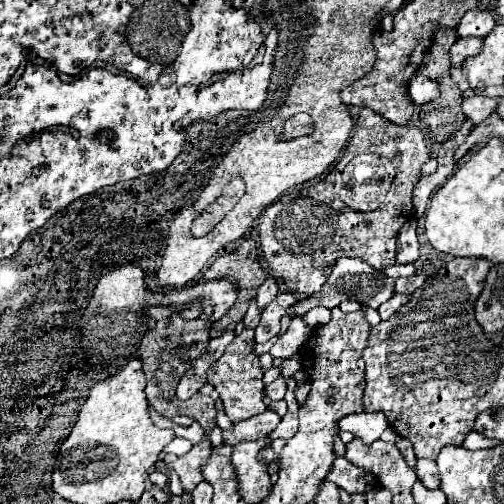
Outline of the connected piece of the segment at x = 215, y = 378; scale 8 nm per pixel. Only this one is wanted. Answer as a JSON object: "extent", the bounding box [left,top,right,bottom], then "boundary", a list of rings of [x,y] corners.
{"extent":[207,342,267,424],"boundary":[[[247,342],[243,348],[231,346],[223,352],[223,356],[207,370],[209,382],[215,386],[219,392],[223,404],[225,404],[225,414],[233,424],[239,424],[255,414],[261,414],[267,410],[263,404],[263,370],[259,364],[259,356],[253,352],[253,342]]]}

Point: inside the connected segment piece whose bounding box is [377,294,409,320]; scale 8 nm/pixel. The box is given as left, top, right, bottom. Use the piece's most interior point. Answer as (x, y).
(387, 309)

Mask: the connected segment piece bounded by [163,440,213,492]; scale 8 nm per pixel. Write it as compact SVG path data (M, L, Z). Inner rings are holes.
M201 440L191 452L187 452L185 456L177 456L168 453L164 457L165 464L177 472L181 486L185 492L191 492L201 480L203 480L203 472L201 466L207 462L207 458L211 456L211 442L209 440Z

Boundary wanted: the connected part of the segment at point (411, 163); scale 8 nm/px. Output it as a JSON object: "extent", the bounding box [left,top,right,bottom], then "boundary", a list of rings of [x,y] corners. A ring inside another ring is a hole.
{"extent":[259,106,429,296],"boundary":[[[363,106],[353,126],[353,138],[349,138],[347,148],[333,170],[321,182],[299,188],[295,196],[283,194],[263,212],[263,216],[259,216],[259,242],[269,270],[283,278],[289,292],[309,296],[313,292],[319,292],[319,288],[325,284],[325,278],[331,272],[331,260],[335,258],[361,258],[375,270],[383,270],[395,264],[395,238],[401,226],[413,214],[411,192],[421,178],[421,164],[427,160],[429,150],[423,142],[423,132],[417,126],[391,124],[387,118]],[[351,204],[365,204],[365,208],[351,208]]]}

